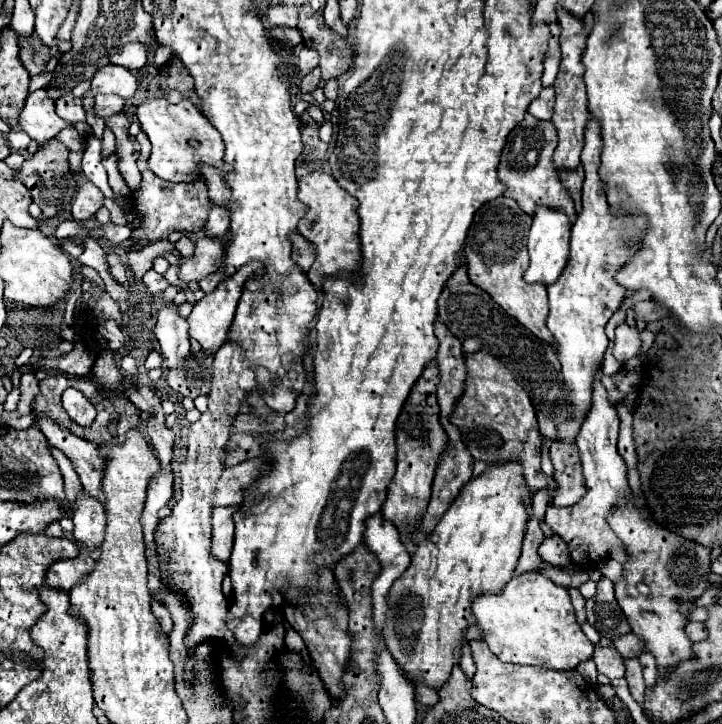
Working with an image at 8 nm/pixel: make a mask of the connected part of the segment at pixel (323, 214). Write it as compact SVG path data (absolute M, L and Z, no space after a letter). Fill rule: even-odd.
M310 170L300 178L298 198L308 206L308 214L304 220L300 220L298 230L306 240L316 244L316 260L306 276L320 290L320 276L332 276L332 272L336 274L340 270L356 270L360 260L360 220L356 212L358 200L340 188L336 180L324 170Z

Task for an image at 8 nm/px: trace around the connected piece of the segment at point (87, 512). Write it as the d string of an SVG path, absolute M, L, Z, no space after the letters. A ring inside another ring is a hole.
M84 492L82 496L76 498L76 508L72 512L74 520L74 536L76 540L84 542L88 548L100 546L104 540L104 524L106 524L106 514L104 514L104 504Z

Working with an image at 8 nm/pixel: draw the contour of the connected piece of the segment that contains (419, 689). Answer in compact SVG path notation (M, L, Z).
M418 684L415 686L415 691L416 699L418 699L416 700L417 702L420 702L427 707L438 703L439 696L437 690Z

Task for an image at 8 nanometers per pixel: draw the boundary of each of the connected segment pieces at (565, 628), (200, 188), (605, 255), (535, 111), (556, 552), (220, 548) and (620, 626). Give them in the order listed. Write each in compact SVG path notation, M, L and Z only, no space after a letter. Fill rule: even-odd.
M524 572L498 594L480 594L472 600L472 614L484 642L502 662L532 664L554 670L572 670L592 658L594 644L580 630L568 590L556 586L540 572Z
M140 132L140 136L136 136L138 144L140 144L140 156L138 156L138 168L142 174L142 182L136 190L132 190L132 198L130 198L130 210L138 216L140 226L136 228L136 236L132 236L130 240L122 242L122 244L114 244L112 248L118 248L122 252L128 252L134 248L134 244L138 244L140 248L144 248L148 242L158 242L158 240L166 240L174 230L186 230L186 232L200 232L206 224L208 212L212 208L212 202L208 198L206 192L206 184L204 180L196 178L194 182L166 182L162 178L158 178L150 168L148 168L148 158L151 152L151 144L148 136L144 132Z
M590 118L586 126L586 144L582 150L582 166L586 172L582 188L584 208L572 226L570 260L562 276L548 288L550 314L546 318L546 324L554 336L556 352L562 364L564 384L570 392L570 416L562 424L558 424L560 440L566 444L576 442L580 426L592 406L592 382L602 368L602 358L608 348L608 336L604 332L604 326L608 318L618 310L622 298L626 296L626 290L620 284L616 284L612 276L624 262L628 262L628 256L636 252L642 228L646 226L644 216L622 214L614 218L610 214L604 184L598 178L600 150L600 124Z
M542 88L542 92L528 106L528 112L538 120L550 120L552 100L554 100L554 88Z
M560 536L544 538L542 544L538 546L538 554L544 562L548 562L552 566L568 566L570 564L570 550L564 544L564 540L560 540Z
M216 508L212 512L212 556L218 558L220 562L230 560L232 544L234 544L234 522L232 514L236 508Z
M608 578L598 580L596 594L586 600L586 614L588 622L604 638L618 638L630 632L630 624L614 598L614 584Z

